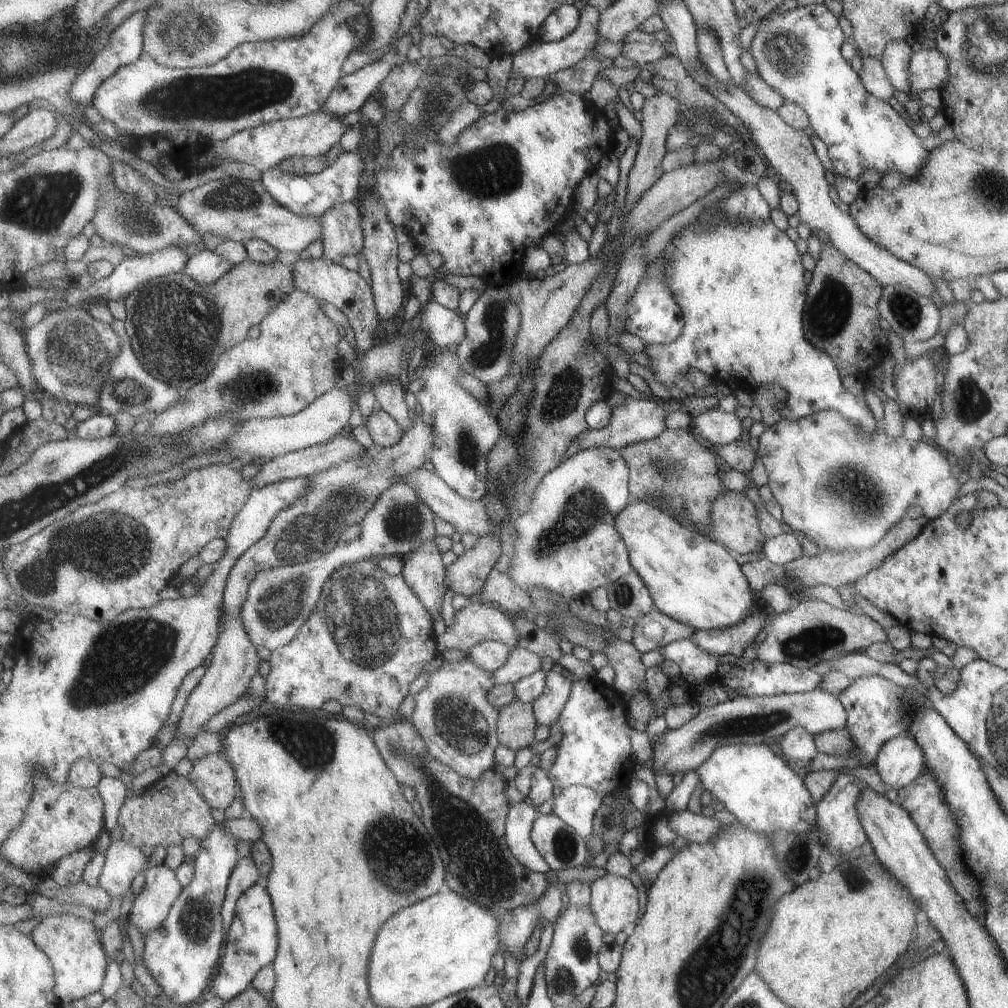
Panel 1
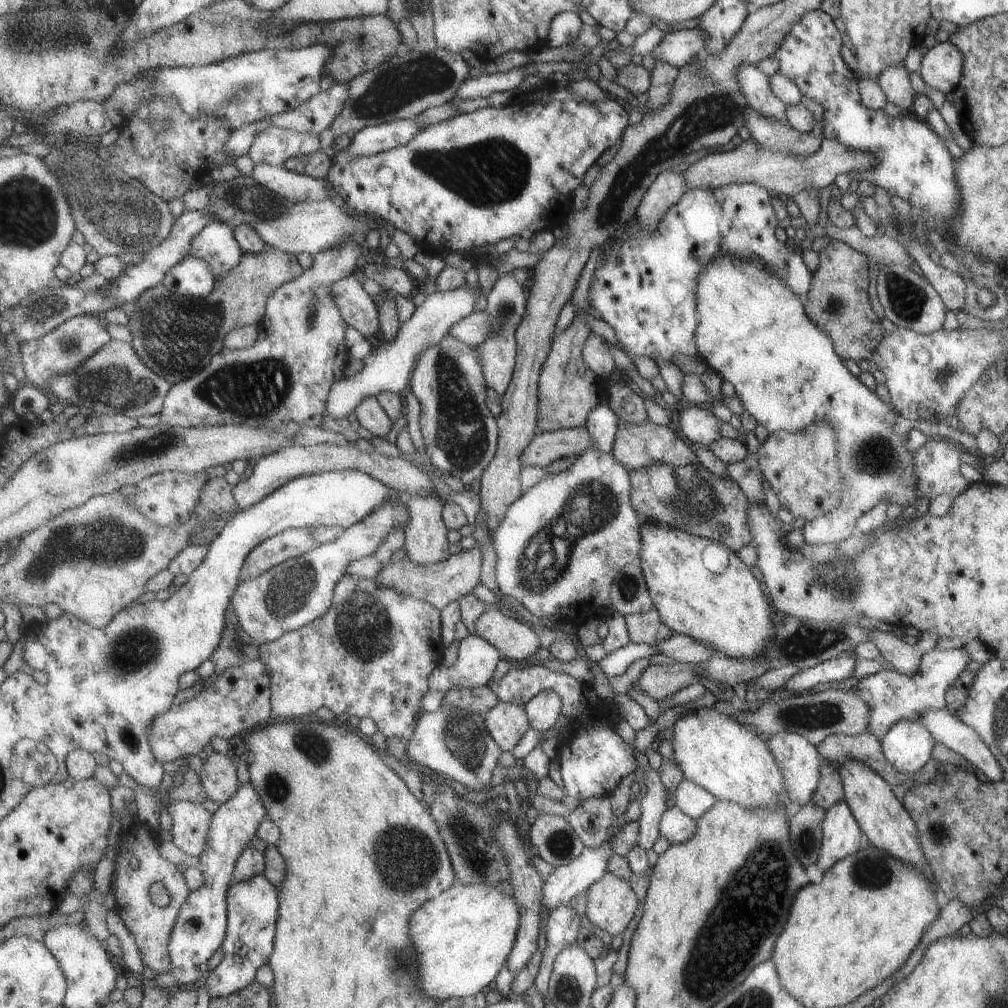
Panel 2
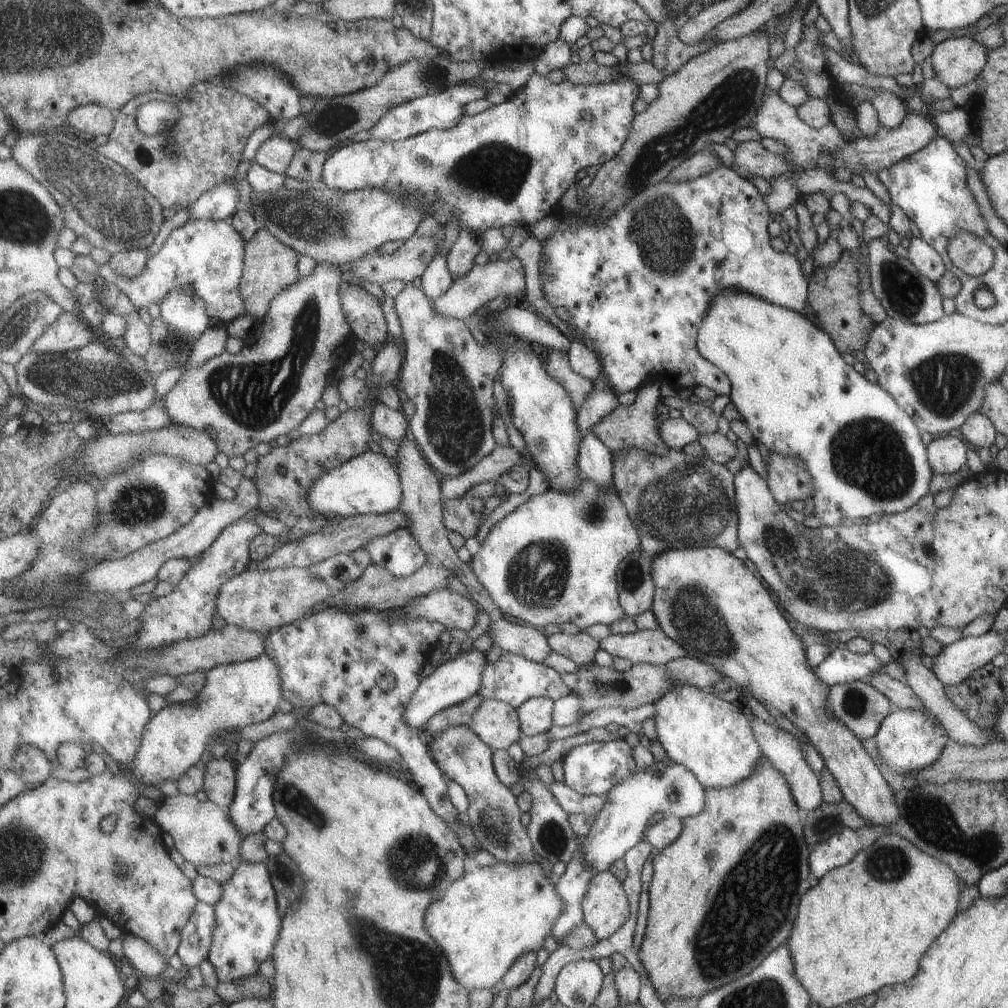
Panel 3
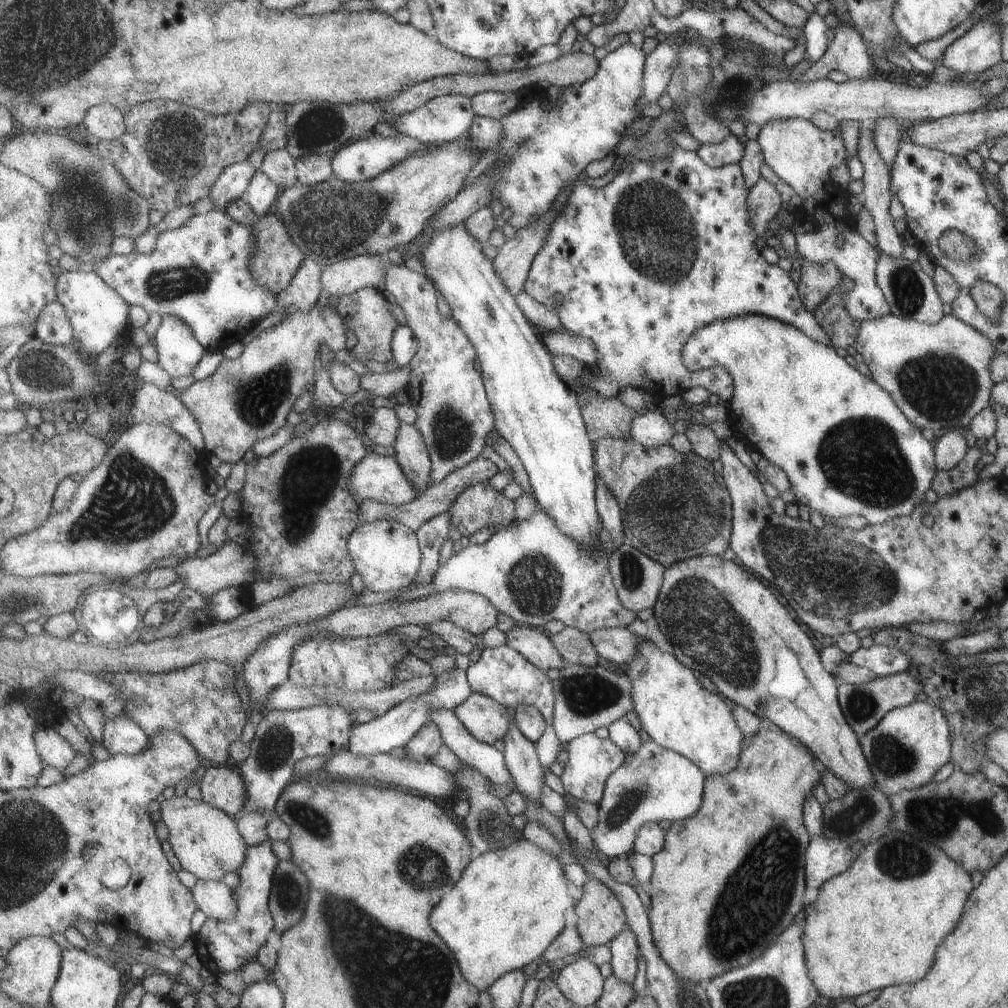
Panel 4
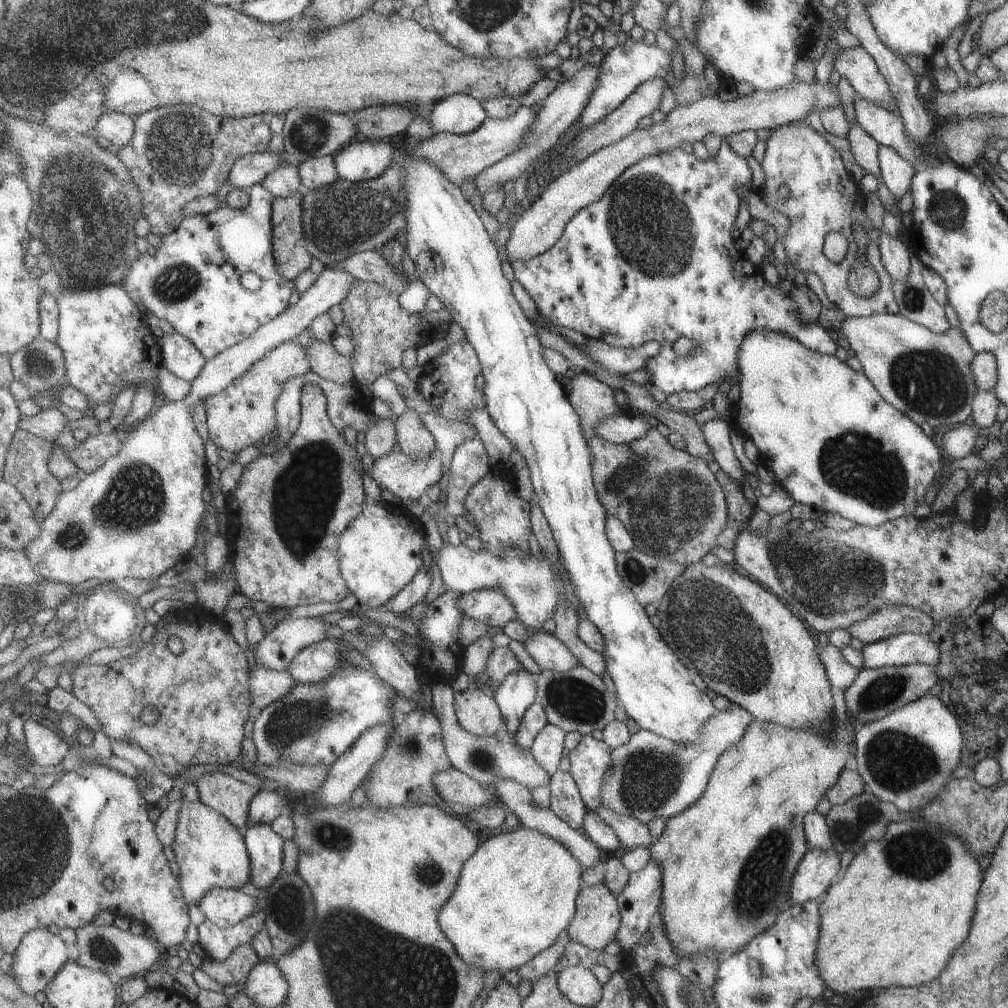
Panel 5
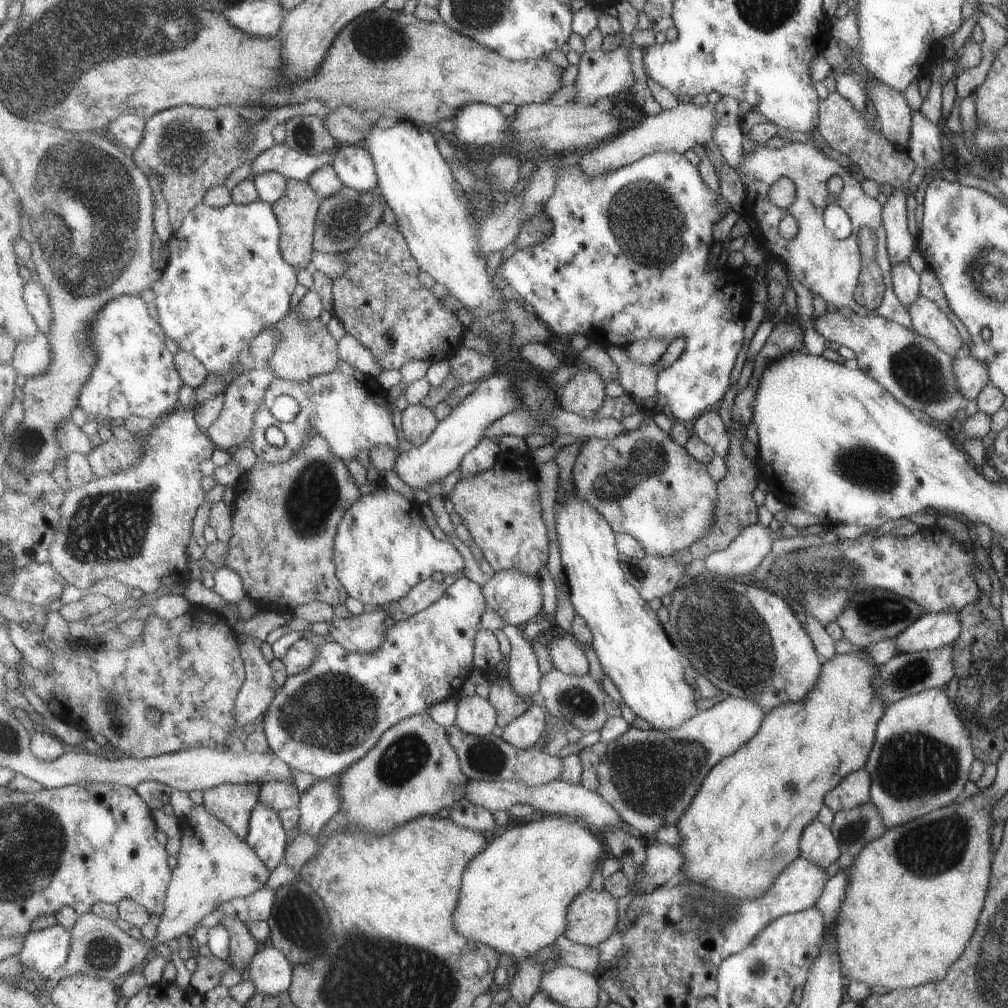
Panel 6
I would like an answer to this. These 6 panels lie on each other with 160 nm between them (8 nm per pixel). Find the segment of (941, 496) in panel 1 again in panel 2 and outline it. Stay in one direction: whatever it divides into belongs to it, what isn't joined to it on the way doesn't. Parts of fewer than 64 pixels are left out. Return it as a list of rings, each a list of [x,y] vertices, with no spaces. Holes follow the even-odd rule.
[[[813,422],[795,434],[777,430],[760,443],[755,454],[762,476],[777,496],[779,507],[785,508],[793,519],[805,518],[807,522],[837,506],[841,478],[837,474],[836,449],[835,432],[825,422]],[[941,439],[941,440],[930,440],[913,452],[913,476],[917,478],[915,482],[915,490],[917,490],[917,498],[925,498],[930,503],[937,496],[941,494],[947,494],[949,498],[955,499],[965,488],[967,488],[967,480],[961,478],[959,474],[959,450],[955,448],[955,442],[951,444],[952,440]]]

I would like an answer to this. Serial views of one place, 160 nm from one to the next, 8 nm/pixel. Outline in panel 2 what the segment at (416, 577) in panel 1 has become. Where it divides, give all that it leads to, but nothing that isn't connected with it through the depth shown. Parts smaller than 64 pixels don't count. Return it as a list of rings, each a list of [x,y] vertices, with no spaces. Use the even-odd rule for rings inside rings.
[[[414,496],[406,498],[406,505],[409,508],[409,524],[404,529],[406,542],[403,548],[407,550],[407,559],[414,564],[427,566],[427,564],[438,564],[448,560],[451,555],[451,546],[447,540],[447,526],[443,520],[443,506],[445,502],[439,496]]]

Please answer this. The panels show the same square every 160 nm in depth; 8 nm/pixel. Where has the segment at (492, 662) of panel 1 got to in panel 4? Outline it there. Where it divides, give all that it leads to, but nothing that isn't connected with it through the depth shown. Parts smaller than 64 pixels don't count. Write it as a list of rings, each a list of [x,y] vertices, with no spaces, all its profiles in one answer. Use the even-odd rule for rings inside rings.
[[[450,666],[442,675],[436,676],[434,687],[420,695],[410,696],[394,706],[389,712],[368,723],[355,723],[352,726],[350,751],[358,755],[376,755],[391,752],[406,744],[432,720],[432,713],[438,710],[454,711],[474,693],[466,671]]]

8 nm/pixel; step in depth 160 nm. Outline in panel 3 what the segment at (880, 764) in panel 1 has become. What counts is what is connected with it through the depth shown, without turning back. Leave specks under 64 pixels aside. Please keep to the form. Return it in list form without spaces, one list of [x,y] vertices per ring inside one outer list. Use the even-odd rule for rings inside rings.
[[[898,709],[888,713],[874,737],[879,762],[895,776],[909,776],[913,771],[932,764],[940,756],[945,741],[949,739],[944,726],[933,715],[925,710],[913,709]]]

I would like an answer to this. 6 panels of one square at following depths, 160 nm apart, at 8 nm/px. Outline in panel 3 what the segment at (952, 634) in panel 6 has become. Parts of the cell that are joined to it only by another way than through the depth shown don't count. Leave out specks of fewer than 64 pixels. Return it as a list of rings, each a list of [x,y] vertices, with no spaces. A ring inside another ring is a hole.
[[[838,645],[831,647],[829,654],[816,667],[813,674],[828,687],[859,681],[867,678],[870,672],[879,669],[880,663],[871,652],[853,654],[850,650]]]

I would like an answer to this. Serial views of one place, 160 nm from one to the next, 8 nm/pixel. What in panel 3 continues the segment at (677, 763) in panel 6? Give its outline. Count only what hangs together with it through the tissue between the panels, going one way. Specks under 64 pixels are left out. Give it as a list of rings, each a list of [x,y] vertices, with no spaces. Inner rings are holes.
[[[665,758],[662,762],[655,760],[649,771],[638,770],[630,777],[615,783],[608,792],[608,803],[598,814],[593,830],[584,838],[584,866],[592,871],[593,876],[609,870],[609,866],[621,859],[627,850],[639,841],[647,819],[654,812],[663,812],[679,819],[693,817],[704,809],[704,787],[696,775],[684,766]]]

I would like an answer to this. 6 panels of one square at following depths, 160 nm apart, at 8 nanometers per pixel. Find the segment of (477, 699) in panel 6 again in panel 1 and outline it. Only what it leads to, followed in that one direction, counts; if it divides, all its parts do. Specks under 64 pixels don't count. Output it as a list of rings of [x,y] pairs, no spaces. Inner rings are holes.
[[[516,700],[501,708],[498,721],[500,744],[515,753],[533,745],[538,722],[533,703]]]

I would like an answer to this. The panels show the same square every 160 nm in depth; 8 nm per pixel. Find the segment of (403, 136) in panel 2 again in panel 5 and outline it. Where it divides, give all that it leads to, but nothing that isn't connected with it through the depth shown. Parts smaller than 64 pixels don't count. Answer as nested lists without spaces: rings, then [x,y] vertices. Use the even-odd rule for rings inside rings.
[[[455,93],[439,101],[432,110],[420,110],[433,133],[455,133],[462,135],[477,130],[487,118],[487,111],[478,98]]]

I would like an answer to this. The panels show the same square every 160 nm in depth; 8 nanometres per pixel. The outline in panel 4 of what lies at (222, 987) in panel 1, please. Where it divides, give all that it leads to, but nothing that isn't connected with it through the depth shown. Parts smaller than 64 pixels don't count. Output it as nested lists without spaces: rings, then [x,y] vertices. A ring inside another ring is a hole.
[[[271,838],[260,845],[251,845],[247,858],[237,874],[240,883],[233,889],[238,904],[237,914],[228,921],[207,918],[194,937],[192,945],[200,962],[215,976],[219,973],[233,972],[242,964],[257,960],[260,950],[268,944],[268,938],[275,928],[270,909],[270,896],[273,886],[273,873],[280,859],[271,848]]]

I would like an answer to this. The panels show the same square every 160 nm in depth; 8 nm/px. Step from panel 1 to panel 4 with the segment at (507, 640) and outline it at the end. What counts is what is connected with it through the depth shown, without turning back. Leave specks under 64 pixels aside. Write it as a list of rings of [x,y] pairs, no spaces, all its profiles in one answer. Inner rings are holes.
[[[516,624],[505,634],[507,645],[526,656],[535,666],[543,670],[563,668],[564,657],[546,630]]]

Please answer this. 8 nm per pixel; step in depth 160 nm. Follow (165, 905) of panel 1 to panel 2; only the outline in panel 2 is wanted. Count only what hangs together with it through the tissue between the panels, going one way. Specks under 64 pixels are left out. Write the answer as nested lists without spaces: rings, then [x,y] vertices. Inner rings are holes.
[[[134,818],[130,821],[127,833],[122,833],[122,840],[118,846],[119,856],[127,852],[127,856],[116,858],[116,868],[112,876],[111,888],[117,898],[117,910],[119,916],[123,918],[123,924],[135,934],[135,940],[143,952],[145,966],[154,969],[156,972],[169,972],[173,962],[171,962],[171,938],[173,928],[177,924],[181,908],[187,902],[191,894],[191,888],[187,883],[184,872],[177,868],[177,864],[168,862],[159,854],[160,841],[155,830],[149,824],[145,824]],[[131,856],[139,858],[140,869],[131,868]],[[156,882],[162,883],[170,894],[170,903],[166,908],[159,908],[151,900],[151,886]]]

